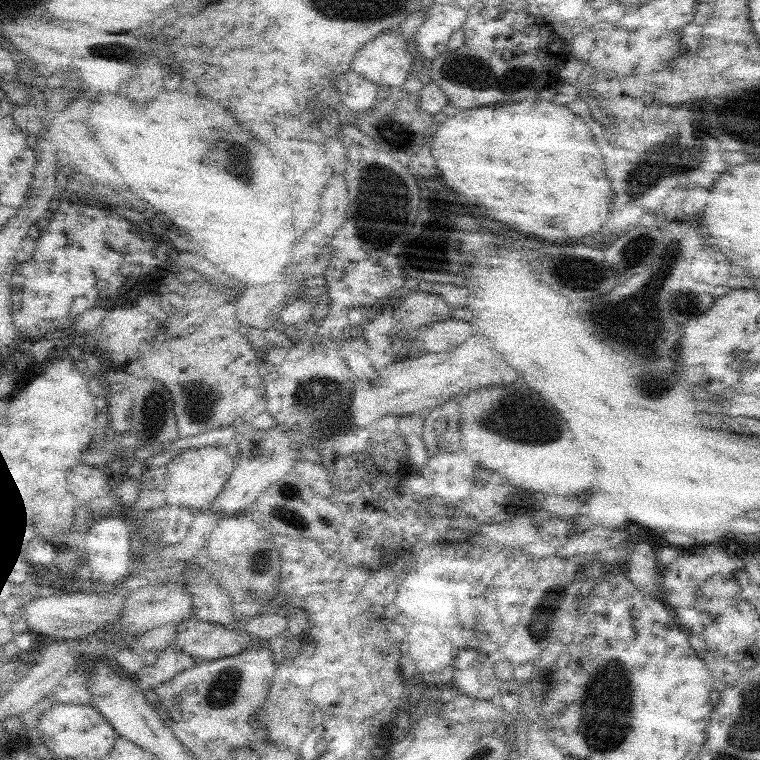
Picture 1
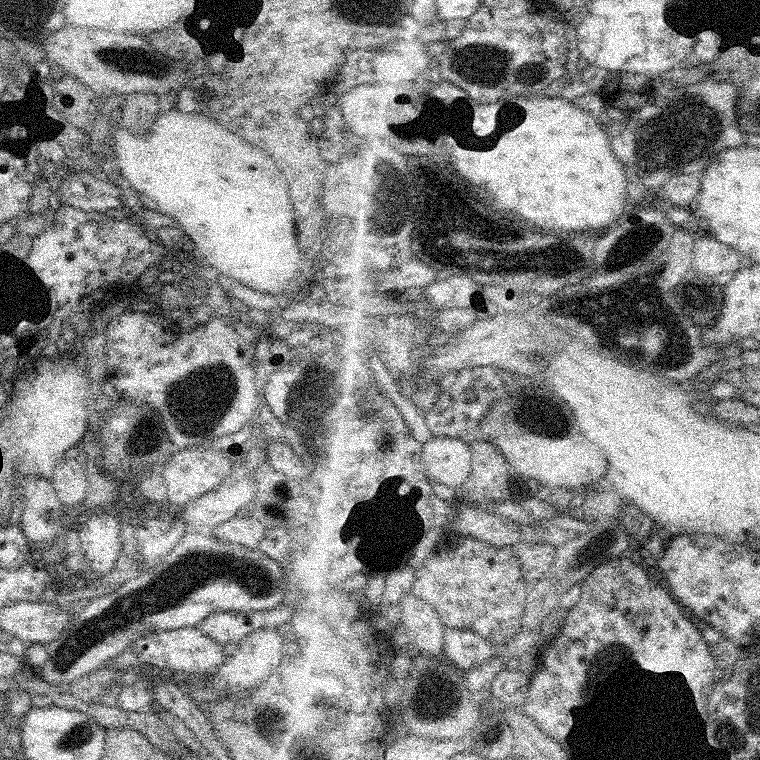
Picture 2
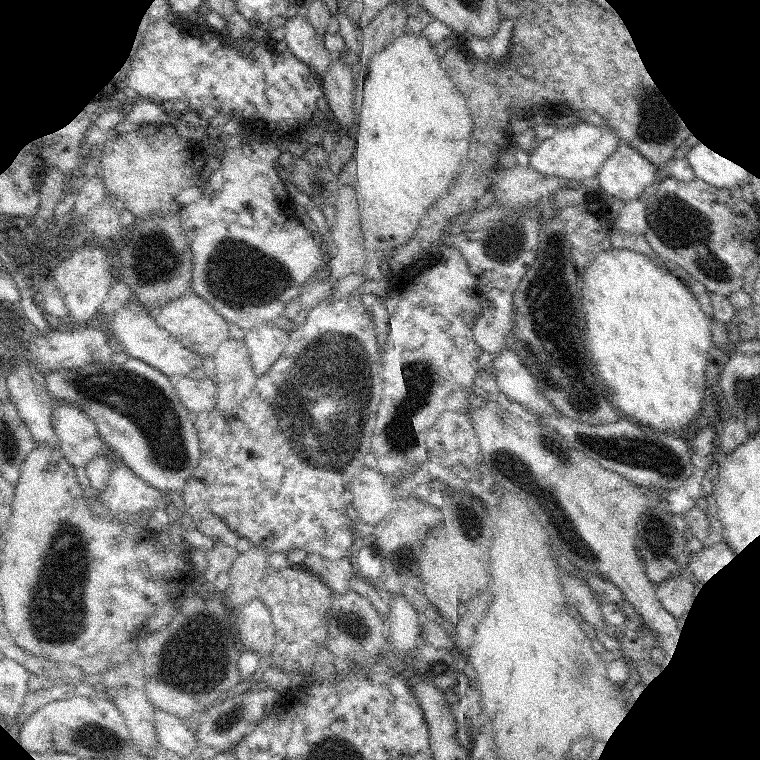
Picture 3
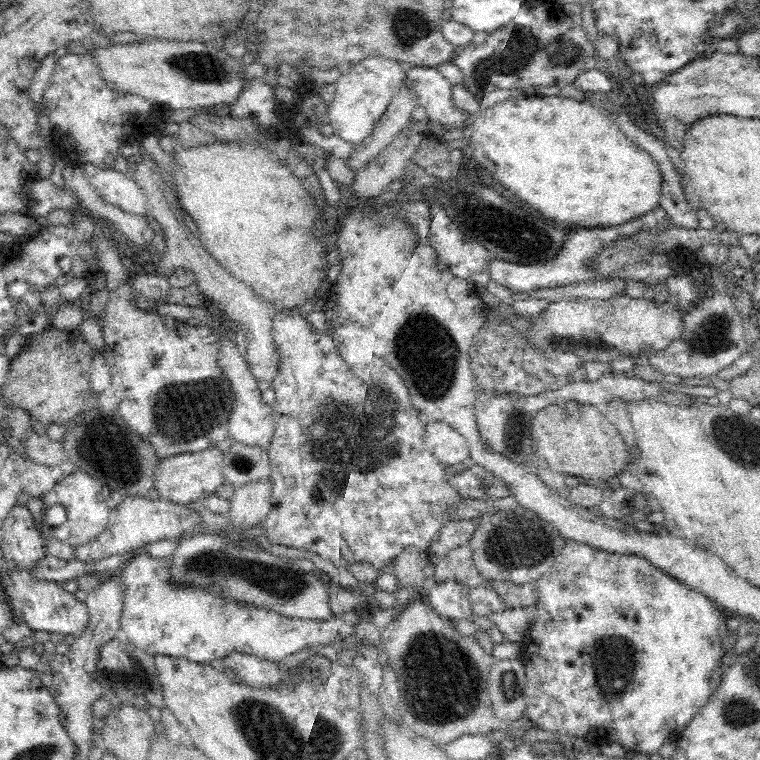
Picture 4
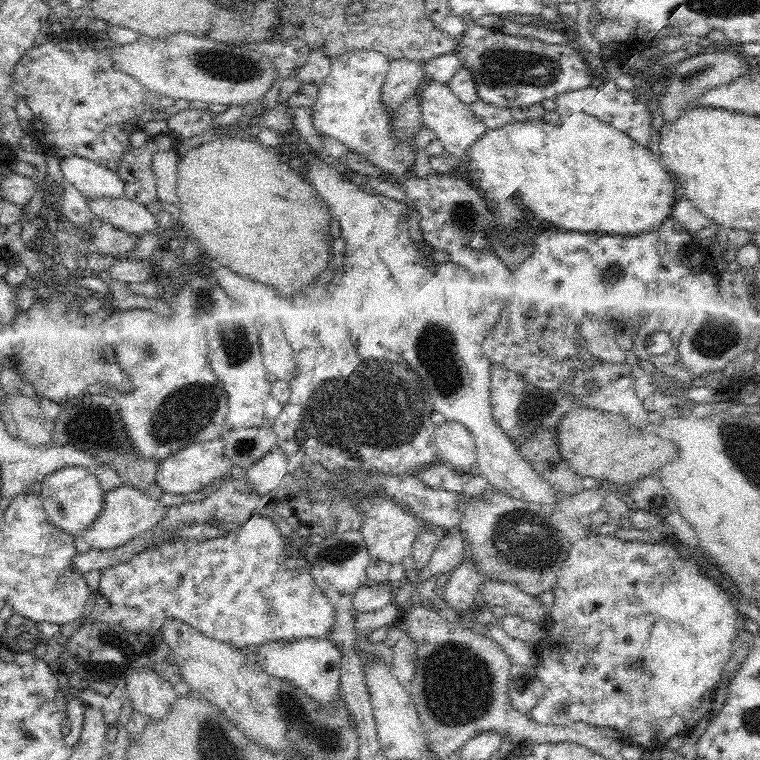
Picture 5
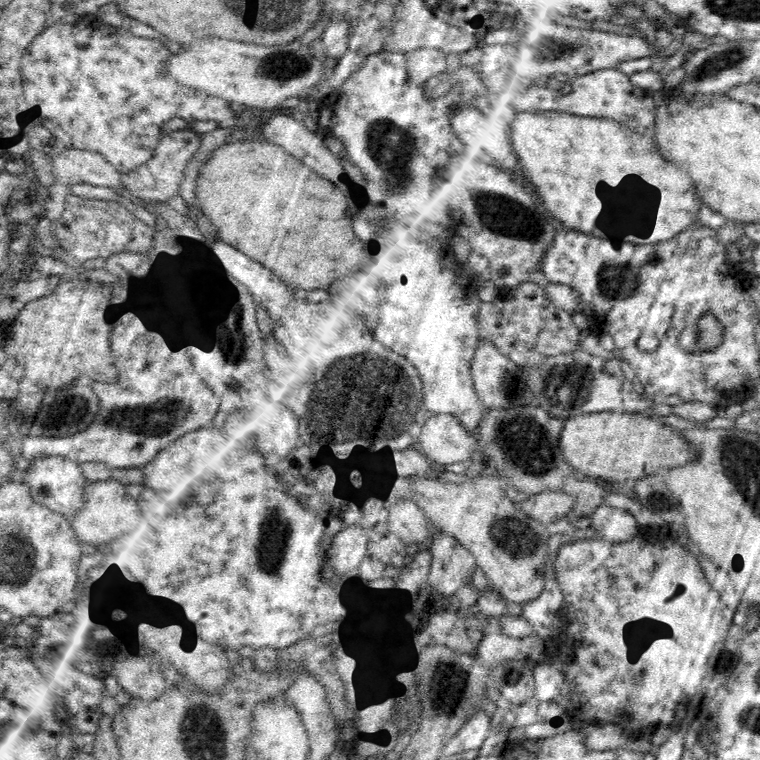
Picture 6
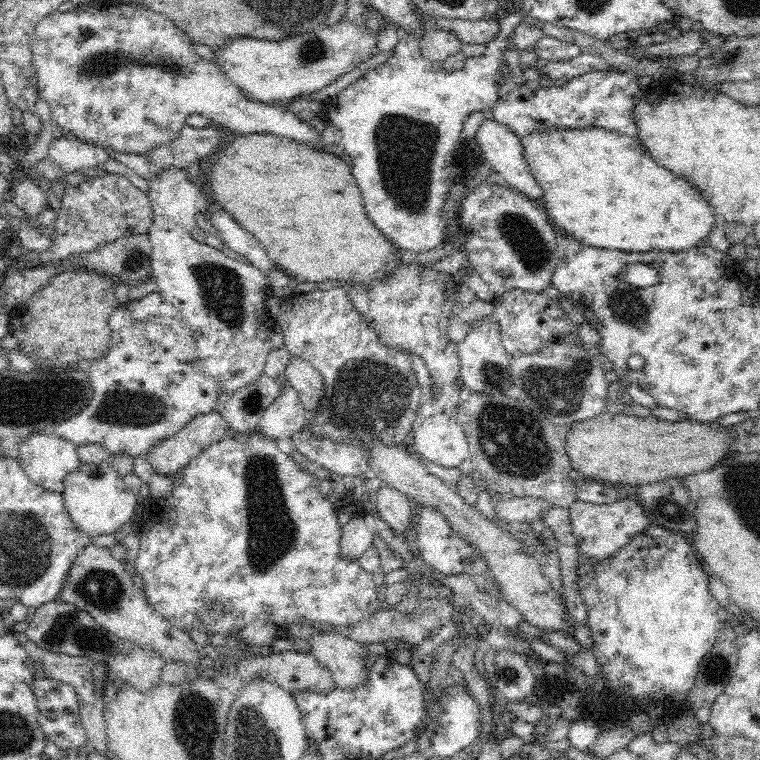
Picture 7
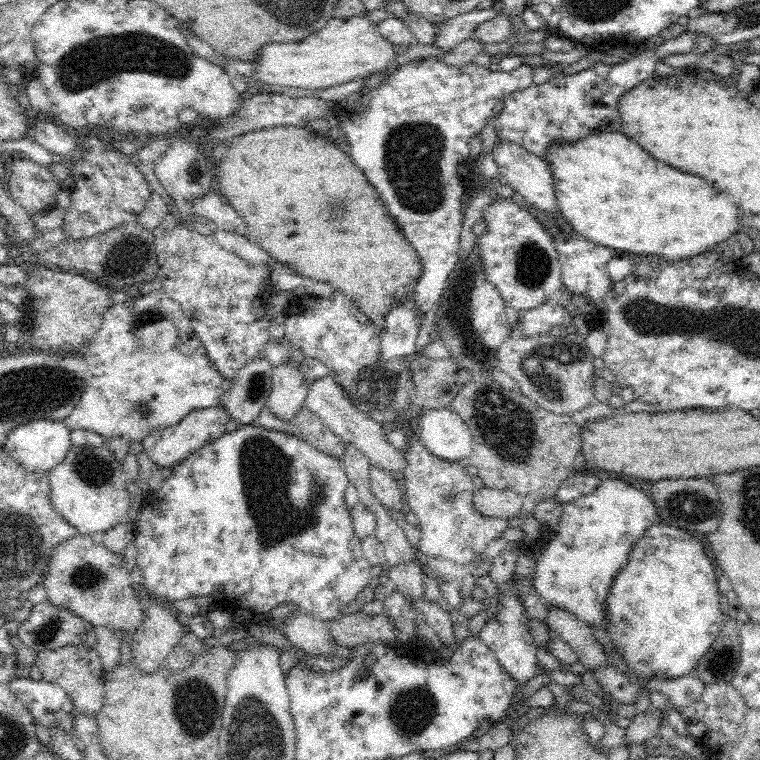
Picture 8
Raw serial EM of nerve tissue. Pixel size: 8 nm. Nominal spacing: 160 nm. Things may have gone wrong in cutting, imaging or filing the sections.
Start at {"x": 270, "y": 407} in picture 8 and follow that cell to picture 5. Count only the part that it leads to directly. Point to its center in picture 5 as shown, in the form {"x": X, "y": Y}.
{"x": 271, "y": 474}

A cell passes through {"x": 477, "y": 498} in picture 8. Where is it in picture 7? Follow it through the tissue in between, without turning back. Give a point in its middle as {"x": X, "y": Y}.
{"x": 514, "y": 511}

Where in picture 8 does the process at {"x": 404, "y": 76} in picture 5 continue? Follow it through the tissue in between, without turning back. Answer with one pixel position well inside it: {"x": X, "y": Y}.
{"x": 447, "y": 35}

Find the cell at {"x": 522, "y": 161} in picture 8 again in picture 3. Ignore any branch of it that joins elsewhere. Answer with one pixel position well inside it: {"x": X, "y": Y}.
{"x": 627, "y": 174}

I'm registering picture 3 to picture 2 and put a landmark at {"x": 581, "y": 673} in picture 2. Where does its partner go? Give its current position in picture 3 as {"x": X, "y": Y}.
{"x": 311, "y": 748}

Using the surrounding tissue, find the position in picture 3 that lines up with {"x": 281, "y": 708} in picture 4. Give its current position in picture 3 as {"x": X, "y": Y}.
{"x": 92, "y": 550}

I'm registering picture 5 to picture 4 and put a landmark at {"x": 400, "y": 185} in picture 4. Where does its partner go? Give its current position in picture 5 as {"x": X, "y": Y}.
{"x": 388, "y": 180}

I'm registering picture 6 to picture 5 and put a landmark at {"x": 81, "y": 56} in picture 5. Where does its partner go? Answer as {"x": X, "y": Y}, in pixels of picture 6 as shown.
{"x": 92, "y": 54}

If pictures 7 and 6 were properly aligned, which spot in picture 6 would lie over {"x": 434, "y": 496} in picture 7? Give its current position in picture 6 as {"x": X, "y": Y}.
{"x": 439, "y": 489}

